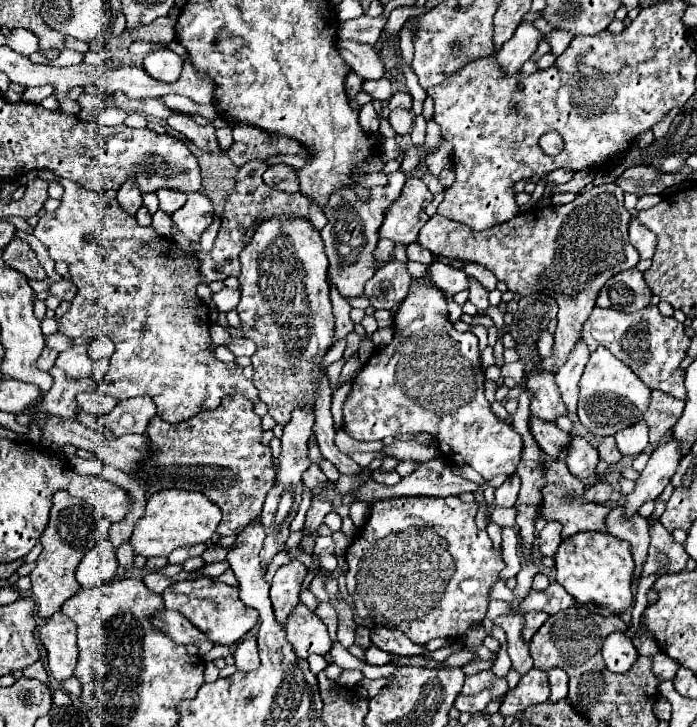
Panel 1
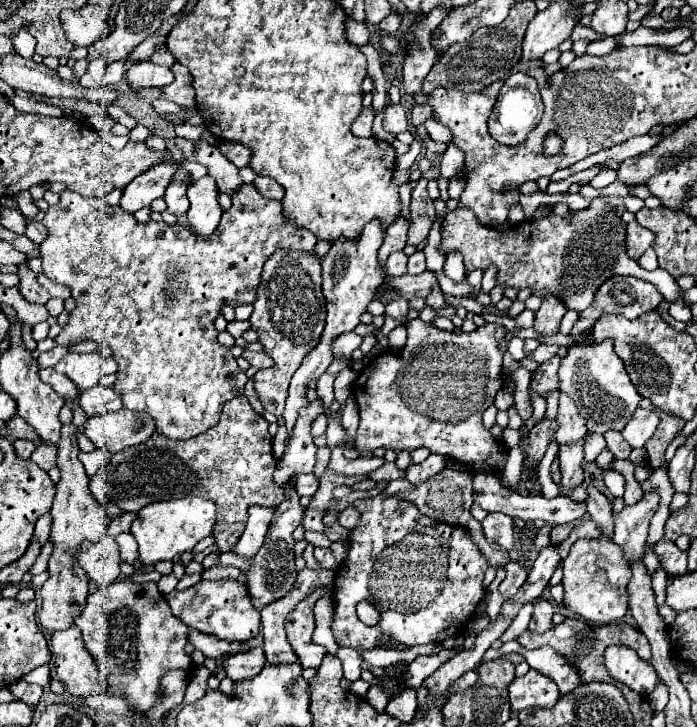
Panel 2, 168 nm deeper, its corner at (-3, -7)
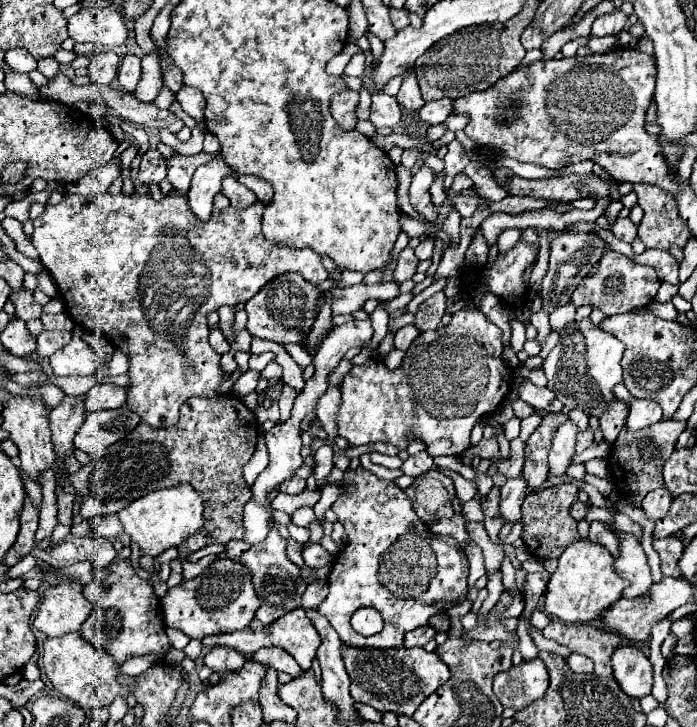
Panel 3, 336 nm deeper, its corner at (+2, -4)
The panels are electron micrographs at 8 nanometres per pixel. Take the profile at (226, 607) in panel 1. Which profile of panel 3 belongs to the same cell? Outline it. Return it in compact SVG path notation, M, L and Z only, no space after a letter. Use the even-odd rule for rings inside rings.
M220 555L198 577L168 589L166 597L162 599L164 623L168 627L180 629L190 639L240 631L250 625L258 607L260 599L256 597L250 569L236 559L228 559L226 555Z

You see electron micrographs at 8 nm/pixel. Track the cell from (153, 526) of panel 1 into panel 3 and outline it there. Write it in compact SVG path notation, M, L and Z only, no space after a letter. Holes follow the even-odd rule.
M188 483L148 493L132 501L122 511L118 511L118 517L130 539L138 543L140 553L150 557L158 557L168 547L178 547L188 535L196 533L196 529L200 529L200 525L204 523L200 495Z

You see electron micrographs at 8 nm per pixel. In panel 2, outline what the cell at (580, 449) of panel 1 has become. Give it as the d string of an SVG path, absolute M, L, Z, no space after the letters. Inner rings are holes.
M587 486L587 512L591 514L591 518L599 524L601 522L601 528L605 528L605 538L611 538L613 534L613 514L611 514L611 508L613 508L613 502L601 494L595 486Z

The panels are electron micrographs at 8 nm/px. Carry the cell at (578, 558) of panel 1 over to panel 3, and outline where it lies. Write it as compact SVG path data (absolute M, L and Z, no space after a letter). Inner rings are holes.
M580 539L578 543L568 545L558 559L558 569L550 575L546 587L544 611L564 623L590 623L622 597L624 587L626 581L614 571L614 557L602 545Z

